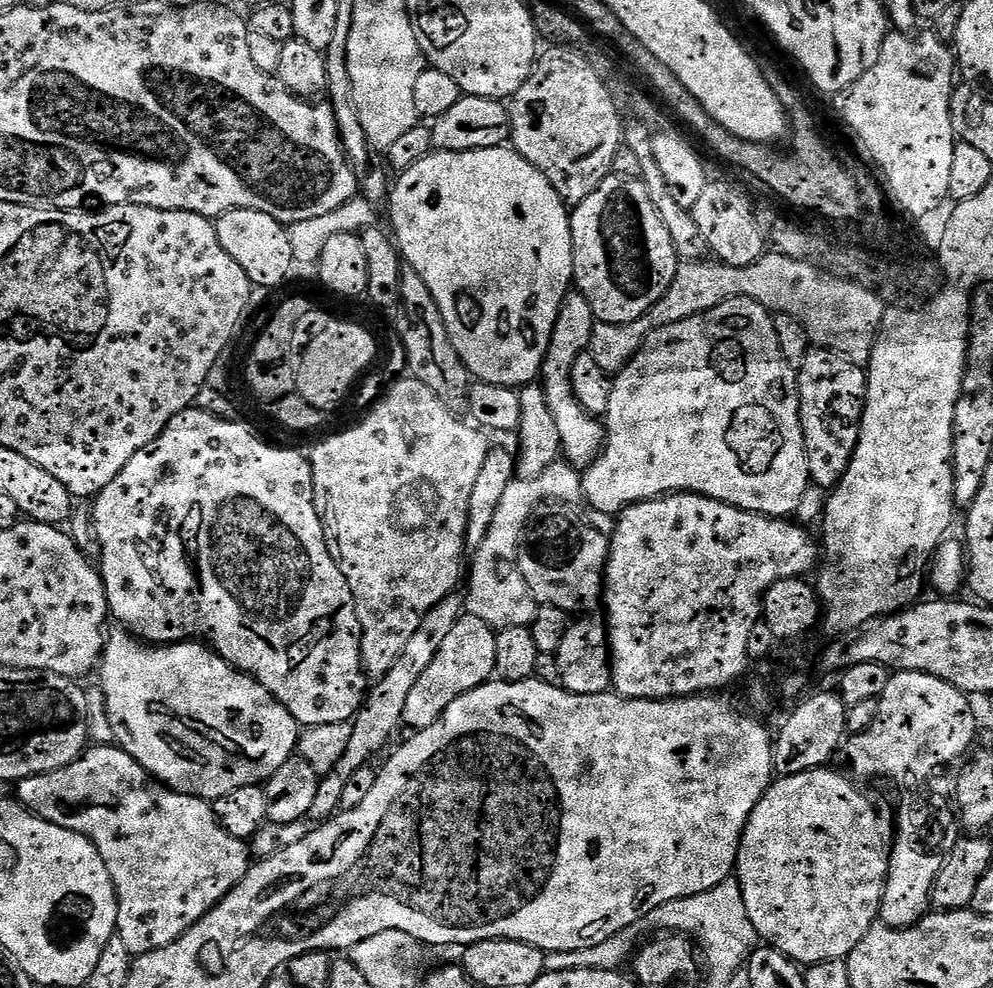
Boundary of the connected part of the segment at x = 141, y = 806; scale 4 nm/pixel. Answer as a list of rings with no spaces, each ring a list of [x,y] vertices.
[[[119,746],[89,747],[84,755],[70,762],[70,766],[62,766],[62,770],[50,770],[46,774],[38,774],[19,781],[15,785],[14,796],[32,815],[54,826],[62,826],[66,830],[74,830],[82,834],[98,850],[98,854],[102,854],[102,862],[106,862],[106,870],[110,870],[112,885],[116,888],[116,905],[120,908],[116,919],[116,931],[122,938],[122,942],[126,942],[133,957],[145,956],[154,950],[162,950],[170,946],[170,942],[182,938],[182,934],[186,934],[186,930],[190,930],[194,922],[198,922],[207,912],[214,910],[214,906],[218,906],[218,902],[222,902],[222,898],[226,898],[226,894],[230,894],[230,890],[234,890],[234,886],[242,882],[242,878],[248,873],[250,867],[249,845],[245,841],[226,834],[226,830],[222,830],[218,818],[214,818],[214,810],[209,801],[201,800],[199,796],[188,796],[184,792],[176,792],[173,788],[161,784],[130,753]]]

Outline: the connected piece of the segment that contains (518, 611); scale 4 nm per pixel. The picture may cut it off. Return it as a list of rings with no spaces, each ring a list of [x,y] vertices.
[[[557,462],[550,466],[538,478],[521,480],[519,478],[506,486],[506,494],[498,506],[498,514],[494,514],[494,523],[490,526],[490,534],[480,549],[475,551],[470,560],[470,571],[466,576],[468,596],[466,595],[467,615],[482,618],[493,630],[522,626],[527,628],[534,622],[537,602],[526,586],[526,578],[520,569],[520,542],[524,539],[524,530],[532,513],[545,502],[556,501],[569,506],[575,505],[578,488],[582,486],[576,481],[577,469],[567,462]]]

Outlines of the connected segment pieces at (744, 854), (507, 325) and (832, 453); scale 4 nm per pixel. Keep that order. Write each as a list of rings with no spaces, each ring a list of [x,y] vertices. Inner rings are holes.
[[[825,766],[802,774],[773,779],[764,792],[764,797],[758,802],[758,806],[754,806],[754,814],[750,814],[746,822],[746,830],[742,834],[736,859],[734,879],[742,886],[742,898],[746,902],[750,922],[754,922],[754,930],[765,945],[777,948],[779,952],[786,954],[801,966],[847,958],[854,950],[854,946],[858,946],[858,942],[862,942],[862,938],[866,938],[873,924],[877,923],[884,886],[888,883],[888,863],[894,839],[894,812],[888,809],[886,801],[871,800],[866,793],[859,792],[846,777],[839,776],[830,769],[831,767]]]
[[[508,146],[470,150],[469,152],[433,151],[414,166],[399,173],[398,179],[400,181],[397,184],[395,181],[390,188],[392,224],[396,227],[394,243],[403,263],[409,268],[418,270],[418,274],[422,274],[426,286],[430,286],[430,294],[434,294],[434,302],[438,302],[438,310],[442,314],[444,325],[450,334],[450,342],[454,346],[454,350],[458,350],[469,373],[477,381],[507,388],[519,389],[525,384],[533,383],[541,375],[552,331],[558,318],[558,310],[573,283],[572,221],[569,205],[565,204],[563,198],[558,194],[558,190],[554,190],[554,186],[550,186],[546,174],[542,174],[534,166],[530,166],[530,162],[526,162],[526,158],[522,158]]]
[[[812,346],[797,371],[796,389],[800,395],[800,425],[808,459],[808,479],[813,485],[831,490],[846,474],[858,446],[868,389],[867,371],[853,360],[847,360],[841,352]]]

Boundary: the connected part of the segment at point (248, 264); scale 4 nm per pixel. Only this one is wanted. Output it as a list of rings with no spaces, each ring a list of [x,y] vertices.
[[[235,208],[215,217],[214,223],[222,250],[226,250],[226,254],[230,254],[230,258],[234,258],[242,270],[246,270],[246,278],[257,289],[276,288],[291,274],[294,261],[287,227],[270,218],[270,214]]]

